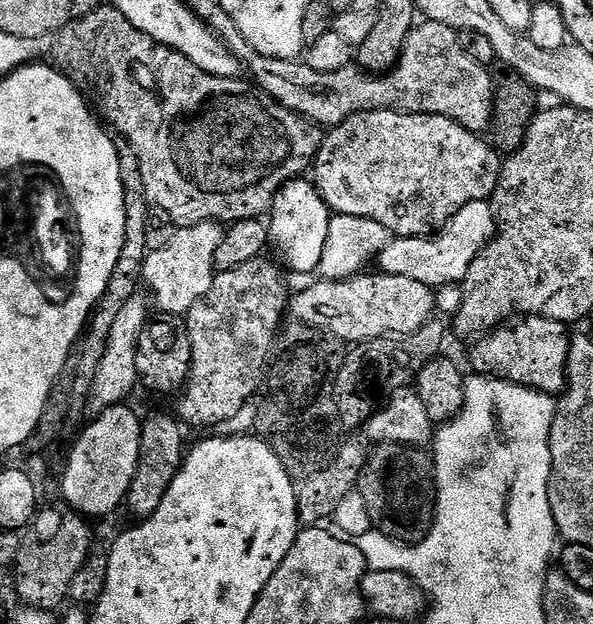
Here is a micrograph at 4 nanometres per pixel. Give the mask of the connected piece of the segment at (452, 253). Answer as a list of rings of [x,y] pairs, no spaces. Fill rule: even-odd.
[[[489,201],[470,202],[449,219],[448,226],[447,234],[430,236],[430,246],[418,250],[418,254],[422,254],[418,266],[422,266],[422,274],[426,274],[426,284],[435,288],[450,286],[453,282],[465,283],[469,279],[472,264],[496,237],[496,211]],[[426,250],[430,250],[430,254],[426,254]]]

